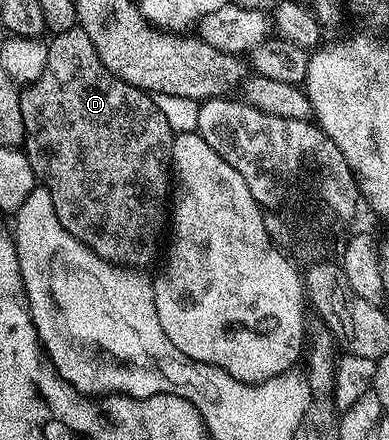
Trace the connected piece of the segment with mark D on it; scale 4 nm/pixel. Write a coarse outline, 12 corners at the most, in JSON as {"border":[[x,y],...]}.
{"border":[[77,27],[20,95],[67,233],[148,265],[174,128]]}

